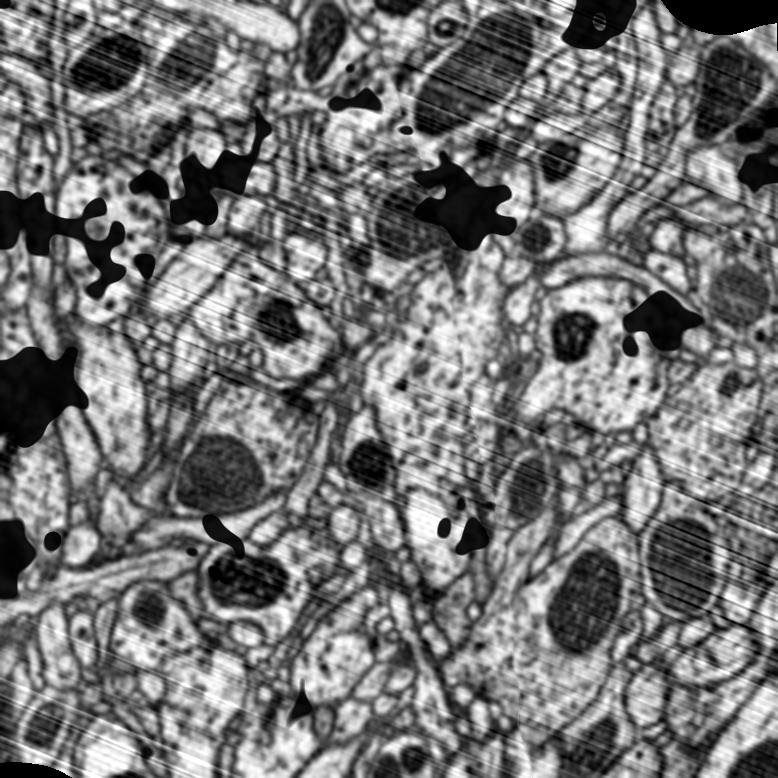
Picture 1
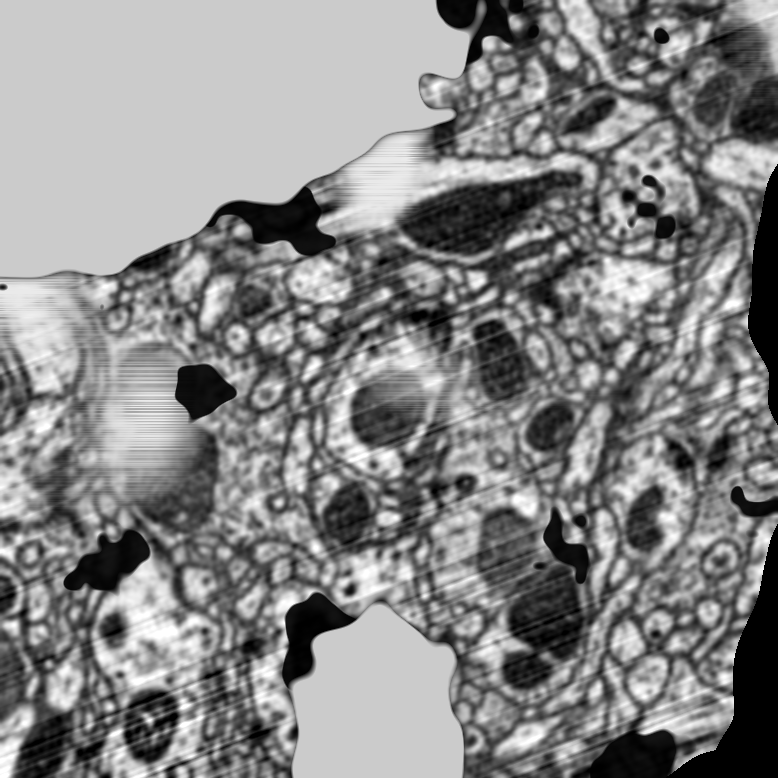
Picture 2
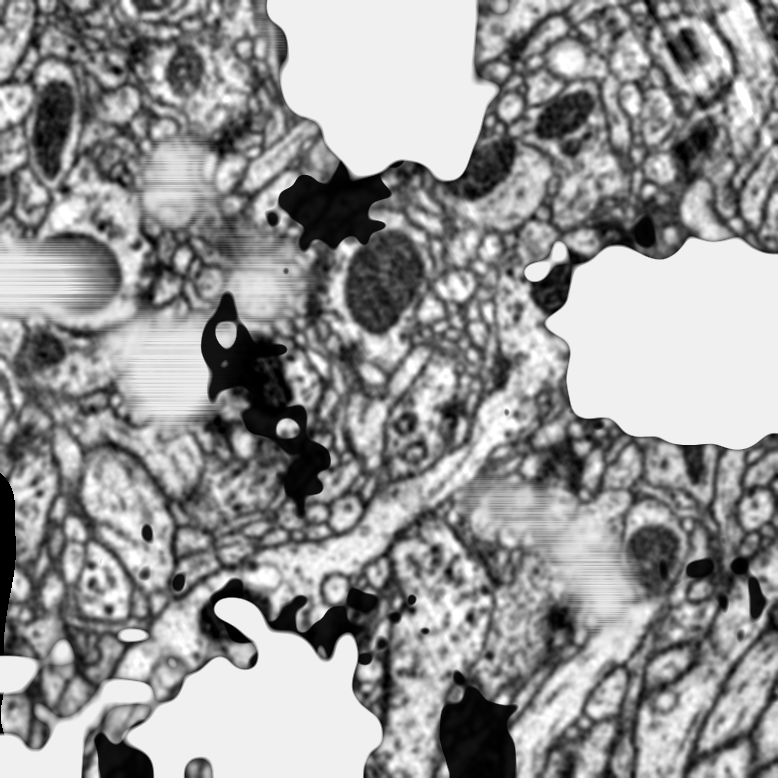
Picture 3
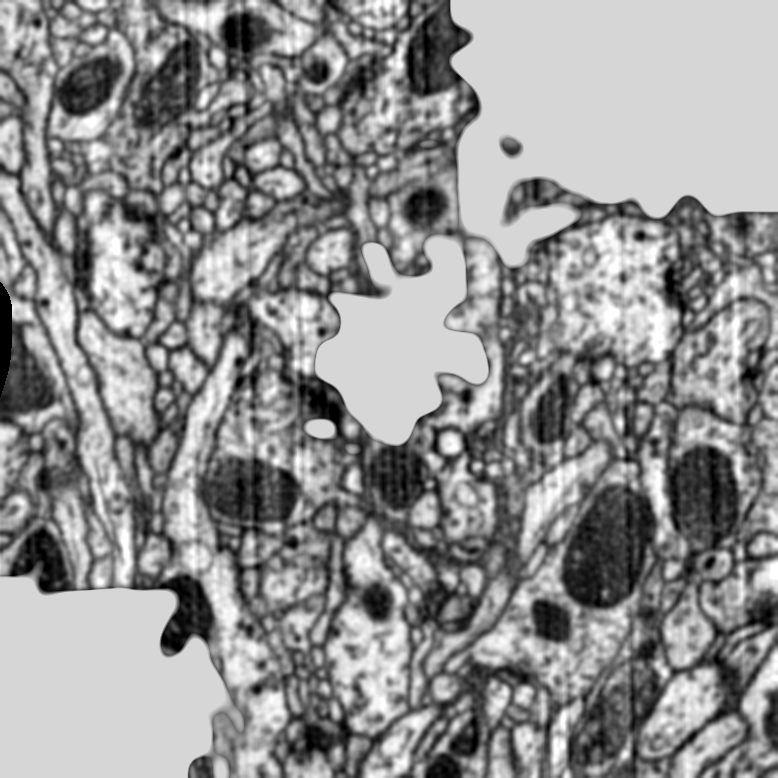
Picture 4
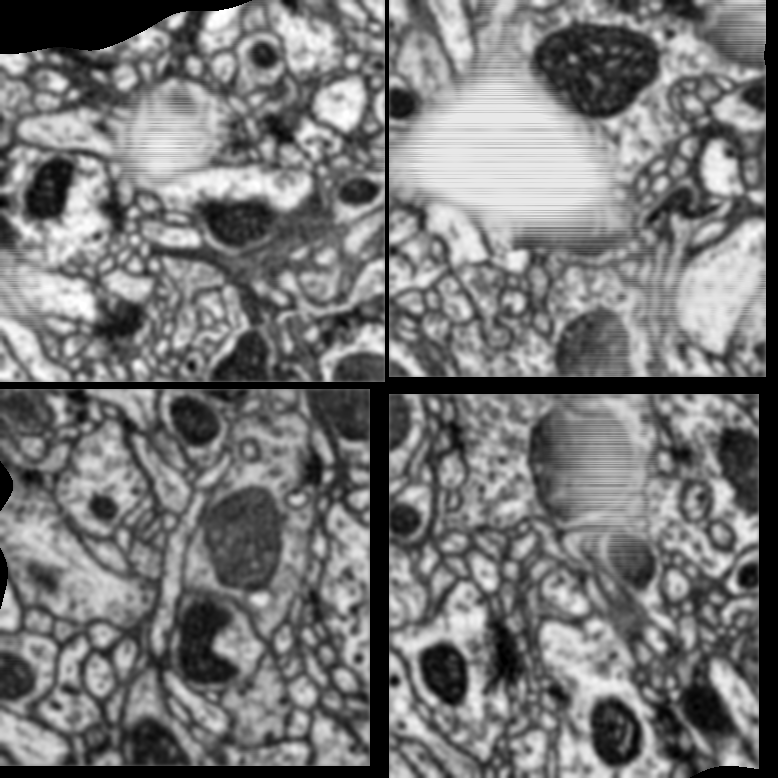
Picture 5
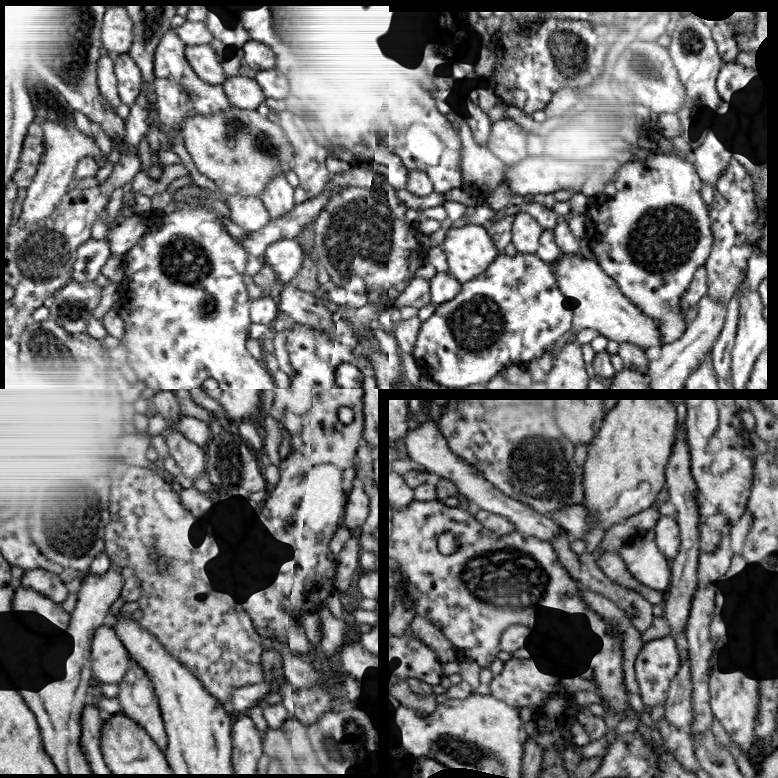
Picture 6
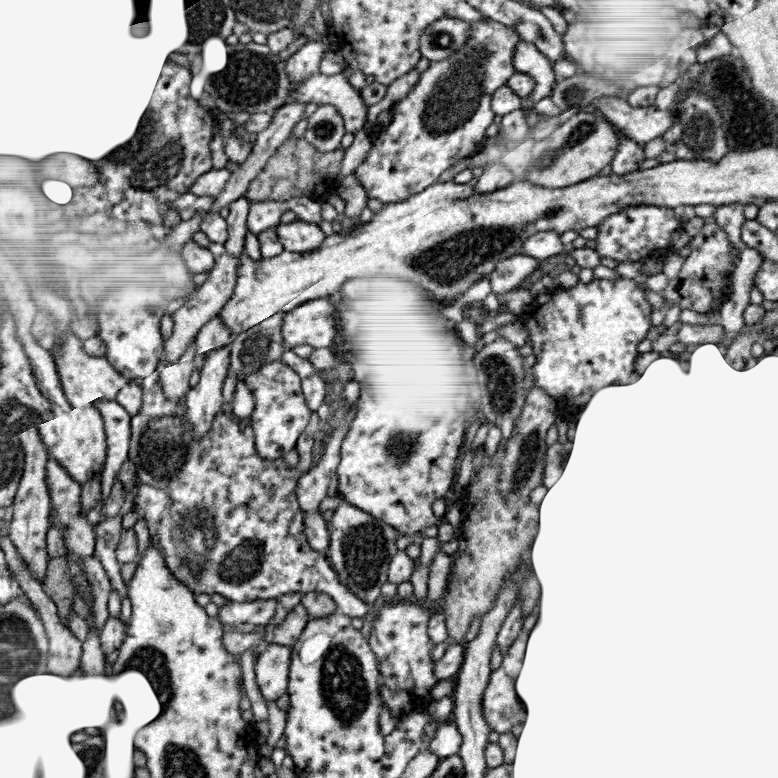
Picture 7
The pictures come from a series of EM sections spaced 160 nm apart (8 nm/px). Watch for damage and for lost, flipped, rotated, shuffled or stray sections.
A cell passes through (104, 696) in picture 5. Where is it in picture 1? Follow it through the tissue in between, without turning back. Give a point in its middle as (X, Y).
(645, 698)

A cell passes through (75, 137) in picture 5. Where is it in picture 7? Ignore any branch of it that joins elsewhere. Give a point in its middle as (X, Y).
(582, 146)

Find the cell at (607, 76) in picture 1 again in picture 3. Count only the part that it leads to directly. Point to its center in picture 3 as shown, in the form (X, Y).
(542, 86)

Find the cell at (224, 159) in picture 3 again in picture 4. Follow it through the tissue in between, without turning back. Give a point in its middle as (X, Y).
(262, 156)

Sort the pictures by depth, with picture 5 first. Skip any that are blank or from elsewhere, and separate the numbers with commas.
5, 2, 7, 4, 1, 6, 3

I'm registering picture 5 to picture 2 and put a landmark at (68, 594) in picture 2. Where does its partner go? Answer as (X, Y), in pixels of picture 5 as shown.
(685, 578)

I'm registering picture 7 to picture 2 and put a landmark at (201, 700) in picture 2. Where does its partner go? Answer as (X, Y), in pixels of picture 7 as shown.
(236, 754)

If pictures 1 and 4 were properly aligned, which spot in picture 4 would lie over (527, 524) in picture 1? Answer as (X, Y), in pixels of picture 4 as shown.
(544, 471)

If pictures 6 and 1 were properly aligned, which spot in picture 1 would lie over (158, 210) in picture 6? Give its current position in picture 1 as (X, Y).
(624, 246)

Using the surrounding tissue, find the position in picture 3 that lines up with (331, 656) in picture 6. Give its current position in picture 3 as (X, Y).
(396, 713)

